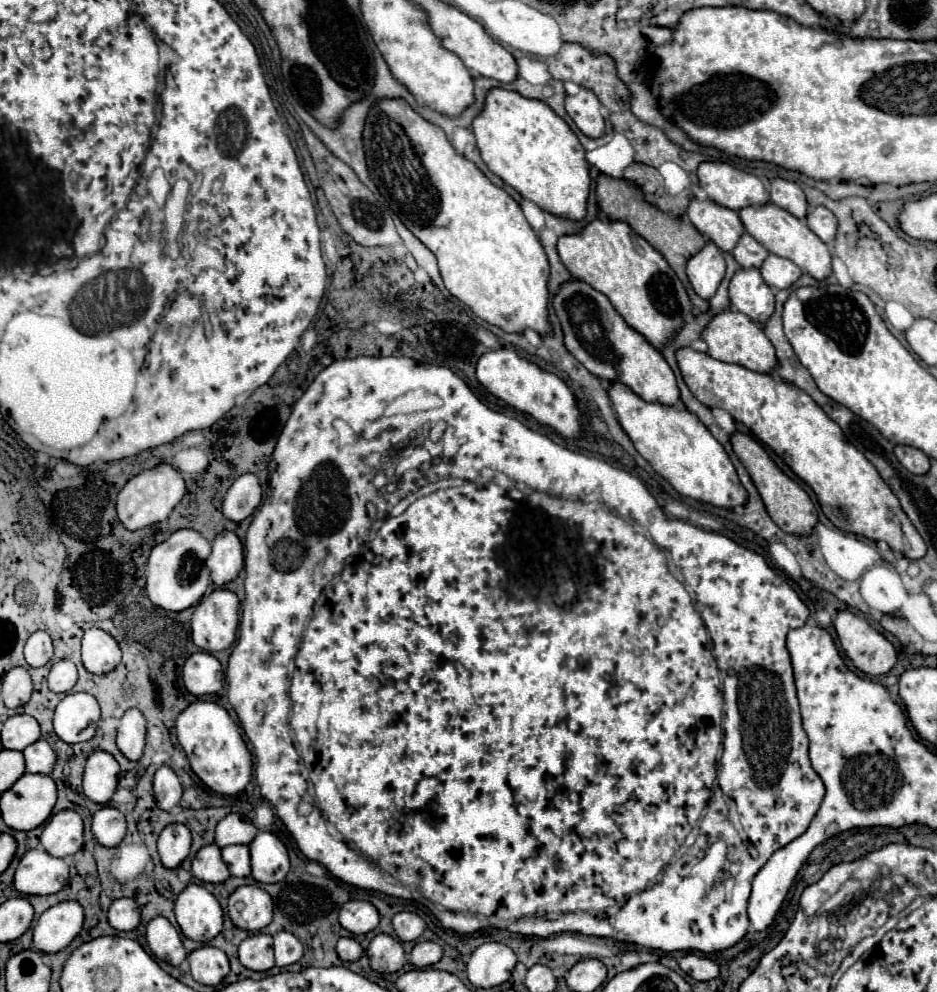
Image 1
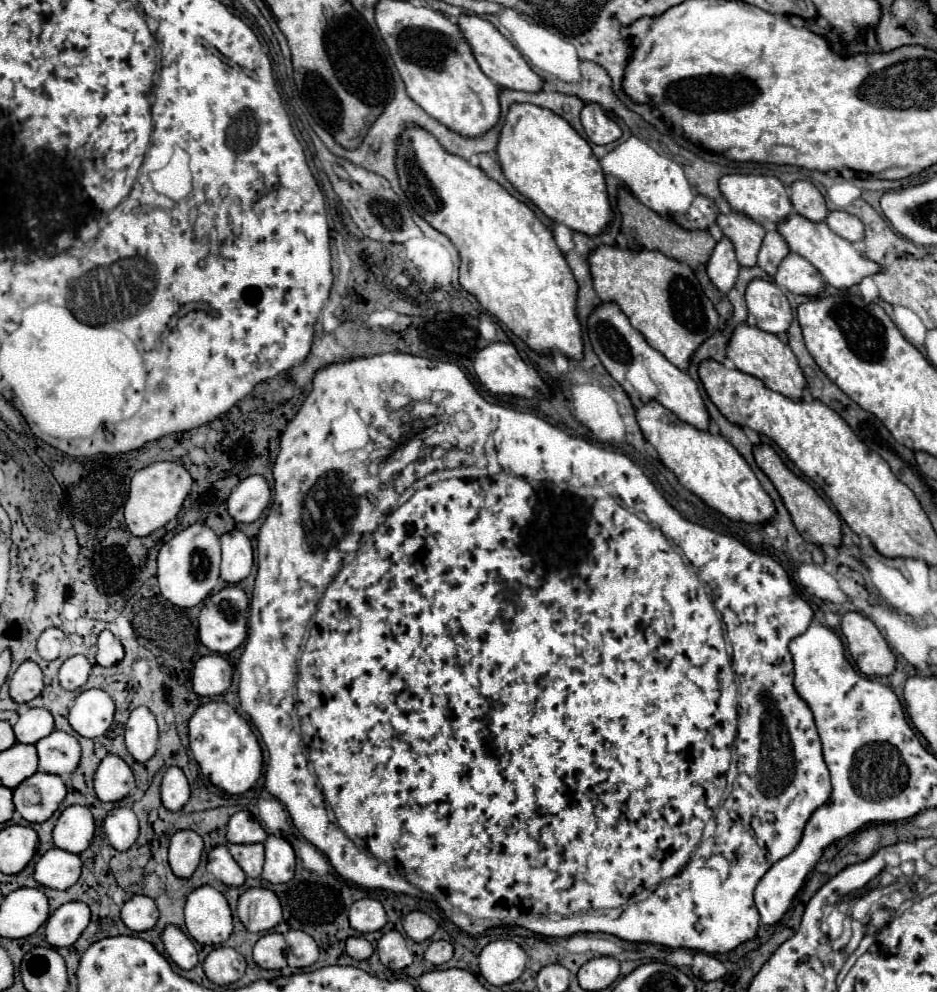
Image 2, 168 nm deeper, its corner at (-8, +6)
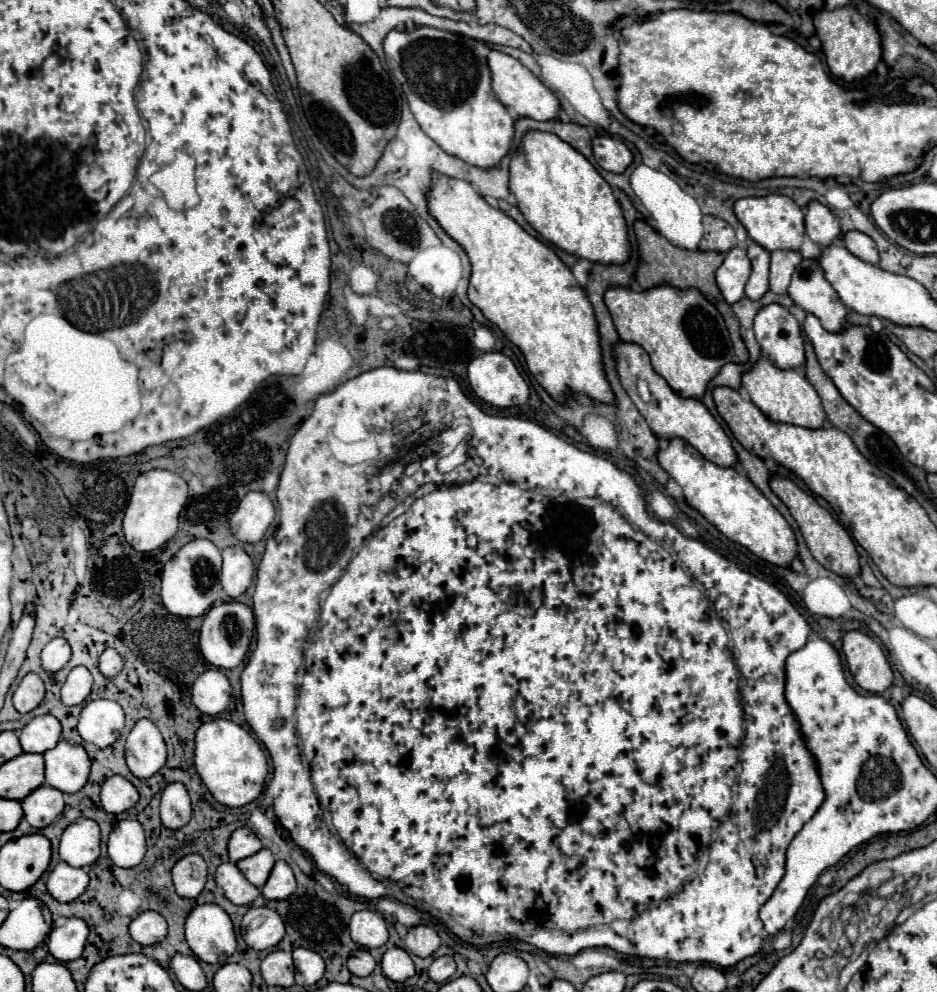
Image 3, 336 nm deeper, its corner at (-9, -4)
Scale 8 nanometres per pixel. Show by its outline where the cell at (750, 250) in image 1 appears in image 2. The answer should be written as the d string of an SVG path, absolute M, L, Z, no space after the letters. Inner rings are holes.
M769 231L763 239L761 251L759 251L759 259L757 265L761 269L765 269L771 277L777 273L777 267L781 265L781 261L789 255L789 245L785 251L785 239L779 231Z

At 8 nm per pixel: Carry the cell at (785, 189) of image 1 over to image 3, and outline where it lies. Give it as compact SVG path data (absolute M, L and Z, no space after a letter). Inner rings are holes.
M810 201L804 207L804 225L806 235L818 245L830 245L840 235L838 217L834 217L834 213L818 201Z

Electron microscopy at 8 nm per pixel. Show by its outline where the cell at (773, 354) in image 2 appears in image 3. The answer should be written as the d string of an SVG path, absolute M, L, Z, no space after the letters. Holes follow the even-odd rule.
M762 355L748 371L742 373L742 387L748 397L758 405L772 421L776 423L792 423L800 427L822 427L826 413L822 409L820 397L816 389L808 383L808 379L796 369L780 369L766 355Z

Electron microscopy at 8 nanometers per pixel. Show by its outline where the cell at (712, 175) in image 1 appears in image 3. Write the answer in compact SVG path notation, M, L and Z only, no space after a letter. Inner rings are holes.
M766 195L766 197L744 197L734 203L734 213L738 221L746 227L750 239L762 245L766 251L794 249L798 251L804 239L804 213L786 195Z

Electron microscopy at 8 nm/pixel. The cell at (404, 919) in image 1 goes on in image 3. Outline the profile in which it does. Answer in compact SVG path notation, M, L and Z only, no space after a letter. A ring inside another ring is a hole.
M416 925L406 935L406 951L416 957L430 957L440 947L438 933L428 925Z

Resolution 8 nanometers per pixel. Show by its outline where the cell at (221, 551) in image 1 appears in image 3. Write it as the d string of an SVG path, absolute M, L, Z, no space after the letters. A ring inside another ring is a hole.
M238 545L222 549L222 559L224 563L222 563L222 573L220 573L220 583L226 595L236 599L250 587L252 577L254 577L254 563L250 555Z

